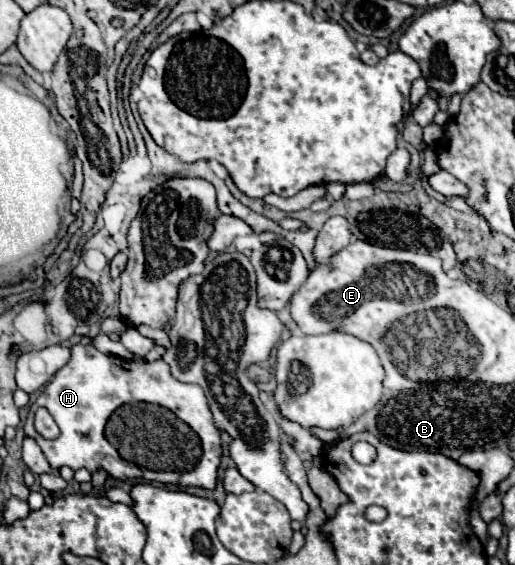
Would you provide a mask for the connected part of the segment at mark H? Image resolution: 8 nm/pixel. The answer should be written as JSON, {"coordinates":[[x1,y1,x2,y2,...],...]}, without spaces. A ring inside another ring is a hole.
{"coordinates":[[84,344,72,346,70,352,70,362,60,368,52,382,40,392,30,406,24,424,24,434,36,440,54,470,70,466,72,470,86,468,88,472,96,472,102,468,114,480,178,484,206,490,216,488,222,458,222,430,212,422,212,412,206,406,206,396,200,386,172,378,170,366,164,360,124,360,102,354,94,346],[150,402,158,406,152,406],[38,408,46,408,56,420,60,428,56,440,44,440,34,430,32,420],[114,410,116,414,112,414]]}

